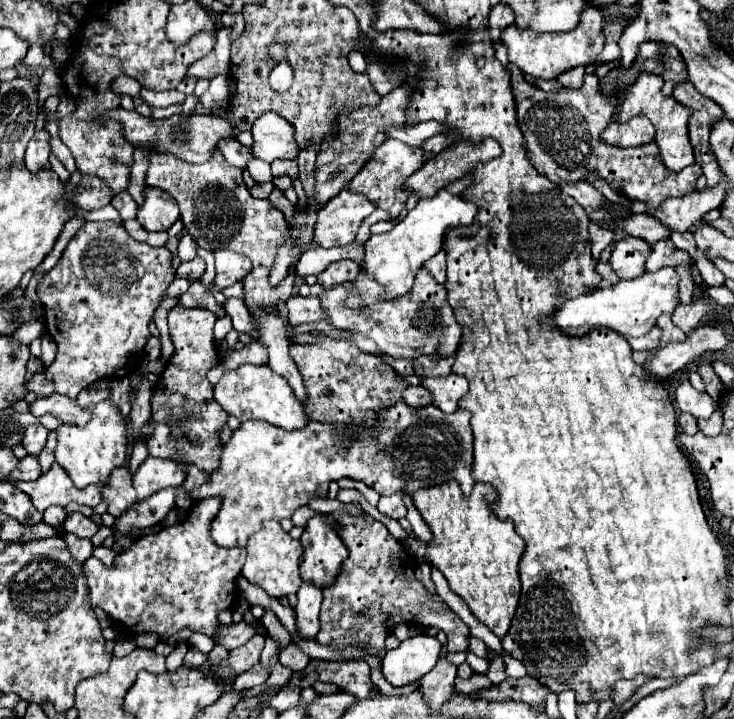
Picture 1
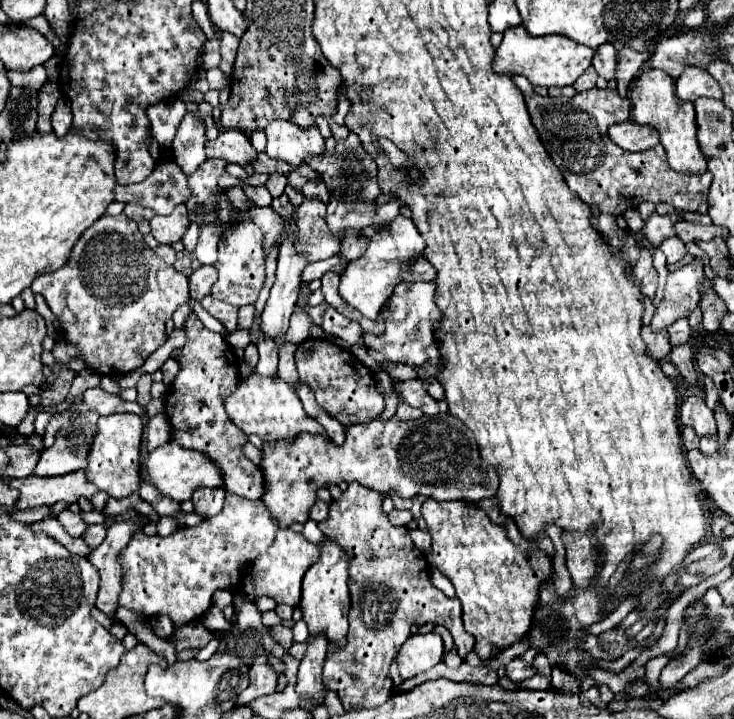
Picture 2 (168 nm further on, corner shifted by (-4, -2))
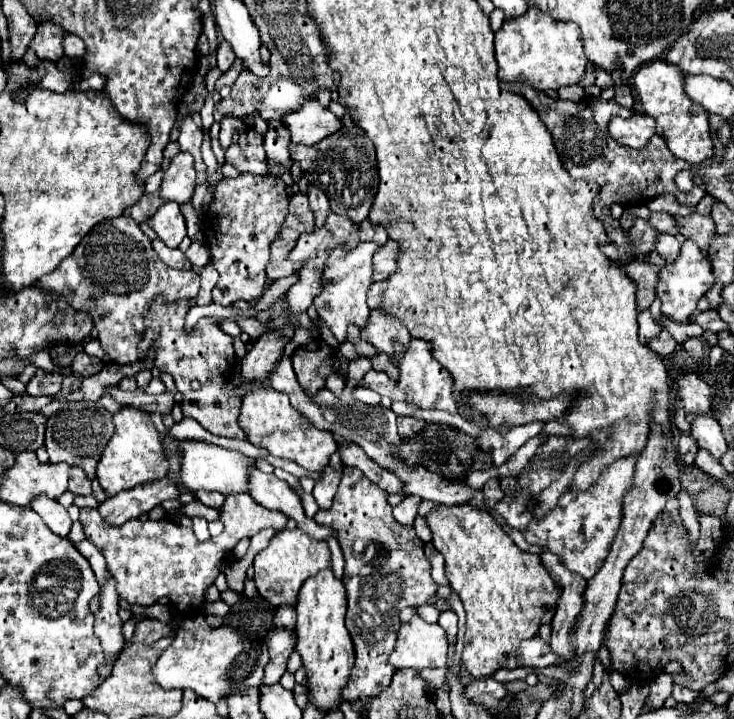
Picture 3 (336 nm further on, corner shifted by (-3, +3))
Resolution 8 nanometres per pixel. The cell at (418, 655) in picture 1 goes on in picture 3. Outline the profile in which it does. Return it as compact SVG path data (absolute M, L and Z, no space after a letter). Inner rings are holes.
M417 614L399 630L397 646L389 656L391 664L401 668L445 668L447 666L447 634L439 624L427 624Z

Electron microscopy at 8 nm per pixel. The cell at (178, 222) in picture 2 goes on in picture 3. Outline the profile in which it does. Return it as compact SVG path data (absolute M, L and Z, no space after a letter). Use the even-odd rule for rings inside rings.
M165 202L149 220L147 224L157 232L157 236L169 246L169 248L177 248L181 244L181 240L187 236L187 228L185 228L185 220L181 214L179 204L175 202Z

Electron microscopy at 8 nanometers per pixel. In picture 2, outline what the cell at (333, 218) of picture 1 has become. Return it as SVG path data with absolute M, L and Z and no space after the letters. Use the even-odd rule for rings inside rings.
M304 199L300 207L296 207L296 237L294 247L296 253L306 257L308 263L322 261L334 257L340 251L340 239L328 231L324 223L326 205L318 199Z

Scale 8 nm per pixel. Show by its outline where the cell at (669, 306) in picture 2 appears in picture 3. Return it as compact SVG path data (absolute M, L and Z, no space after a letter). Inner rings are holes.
M685 242L681 246L679 258L671 264L665 264L659 272L659 298L663 302L661 312L675 322L687 322L689 316L695 312L699 298L711 288L711 284L713 284L713 274L709 260L703 254L699 254L695 242Z

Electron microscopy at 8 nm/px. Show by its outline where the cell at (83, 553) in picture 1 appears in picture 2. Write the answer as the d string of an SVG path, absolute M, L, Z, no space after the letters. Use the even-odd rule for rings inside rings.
M98 523L98 525L88 525L88 531L84 531L84 535L82 535L82 537L88 541L88 545L90 545L92 549L96 549L96 547L104 541L106 531L108 531L108 527L106 527L104 523Z

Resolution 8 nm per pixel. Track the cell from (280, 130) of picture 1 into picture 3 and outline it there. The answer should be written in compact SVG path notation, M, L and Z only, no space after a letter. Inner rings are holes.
M307 100L301 110L287 114L283 124L291 134L291 144L305 146L313 146L341 128L341 120L317 100Z

